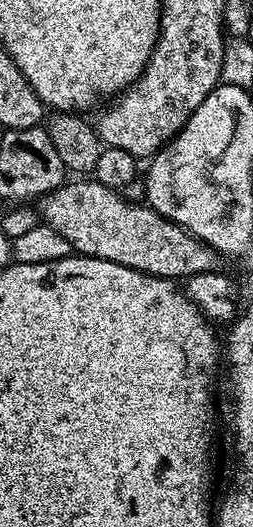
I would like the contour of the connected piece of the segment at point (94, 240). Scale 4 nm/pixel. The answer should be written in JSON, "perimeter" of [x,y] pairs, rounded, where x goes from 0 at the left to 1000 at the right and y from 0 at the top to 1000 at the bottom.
{"perimeter":[[[368,338],[300,342],[312,342],[300,349],[253,347],[245,357],[217,357],[166,374],[146,402],[166,423],[241,444],[308,484],[379,486],[684,533],[870,514],[866,480],[783,455],[759,440],[656,417],[577,385],[506,380],[482,362],[387,349]]]}

